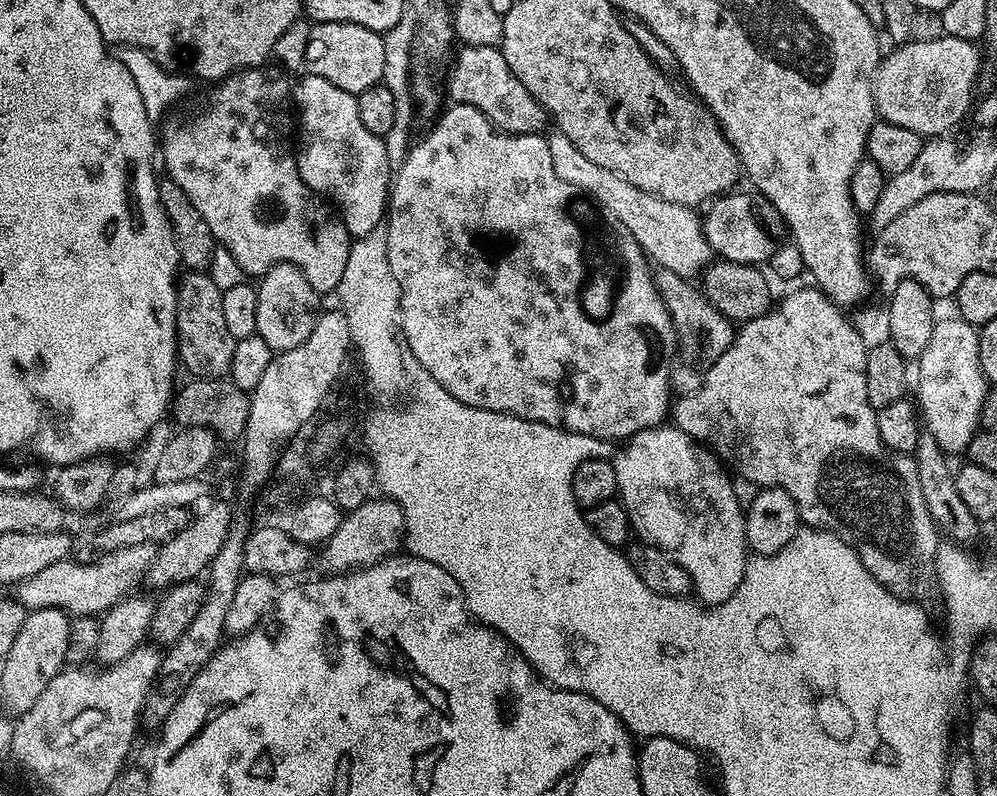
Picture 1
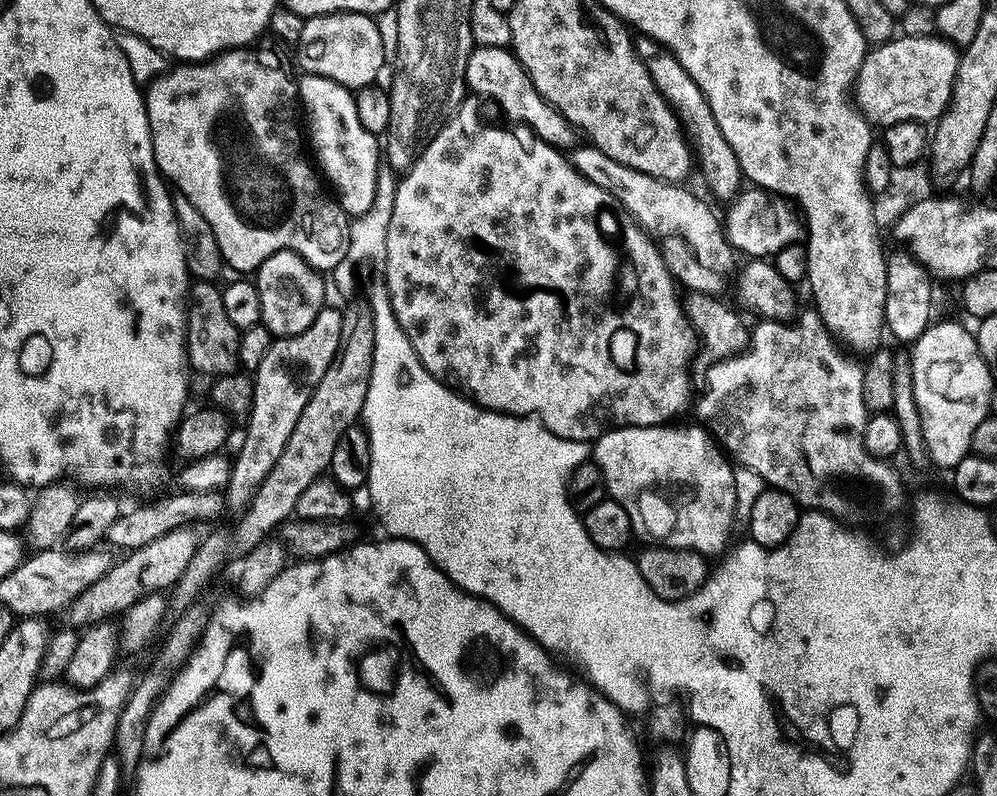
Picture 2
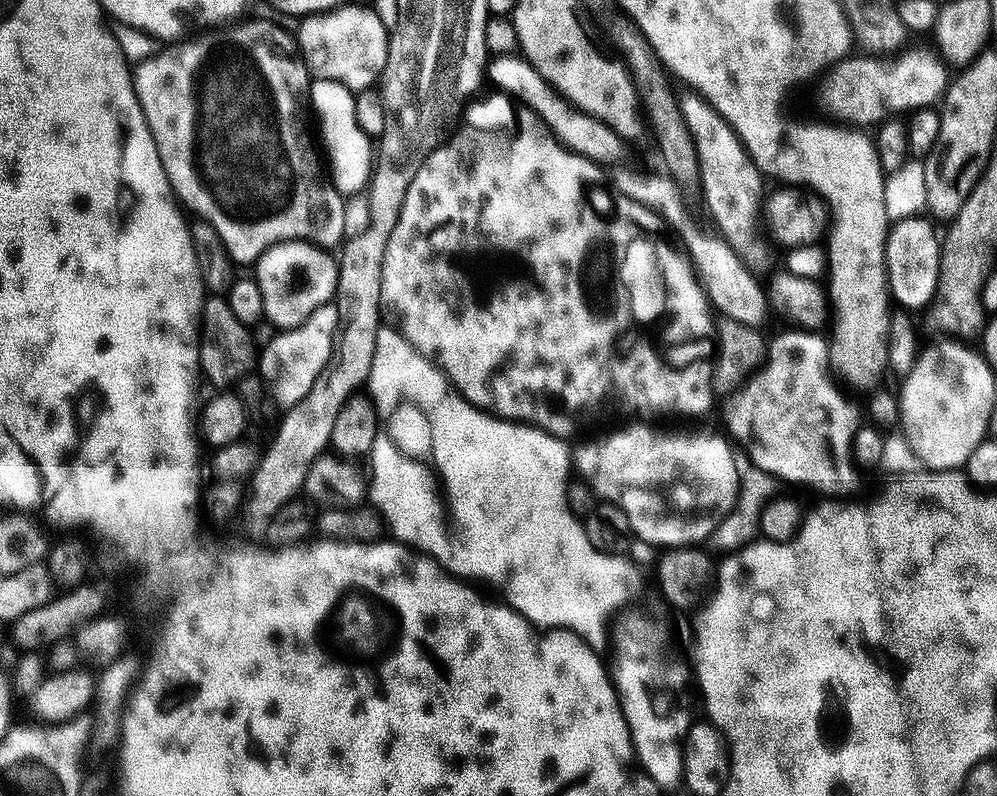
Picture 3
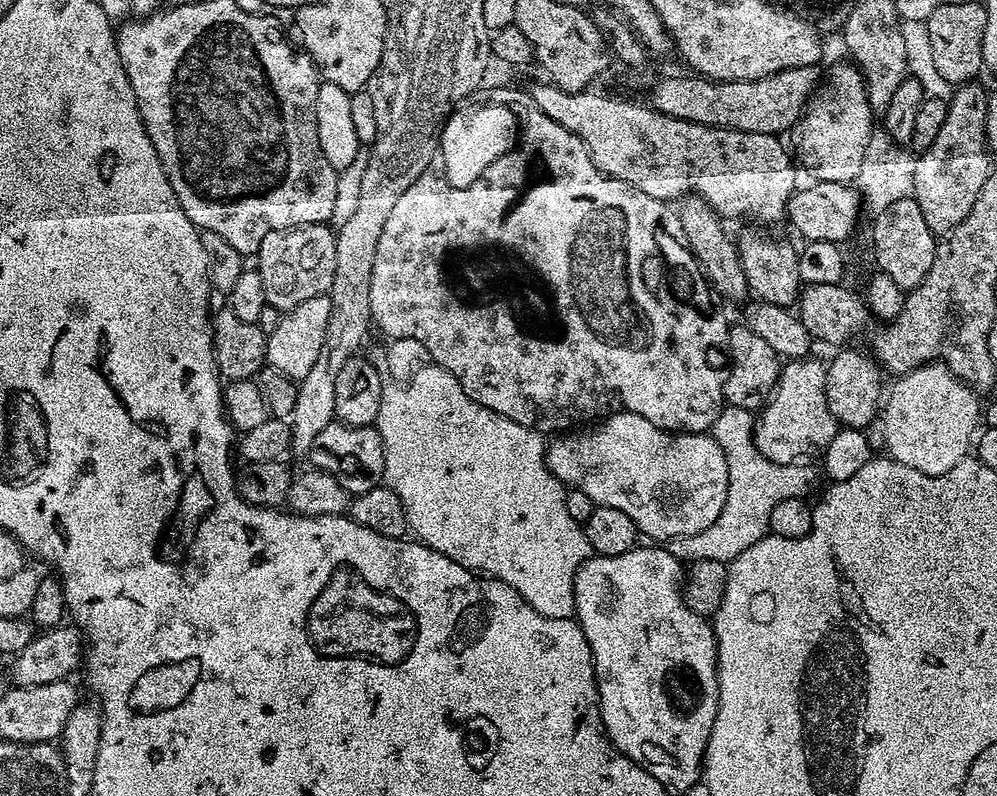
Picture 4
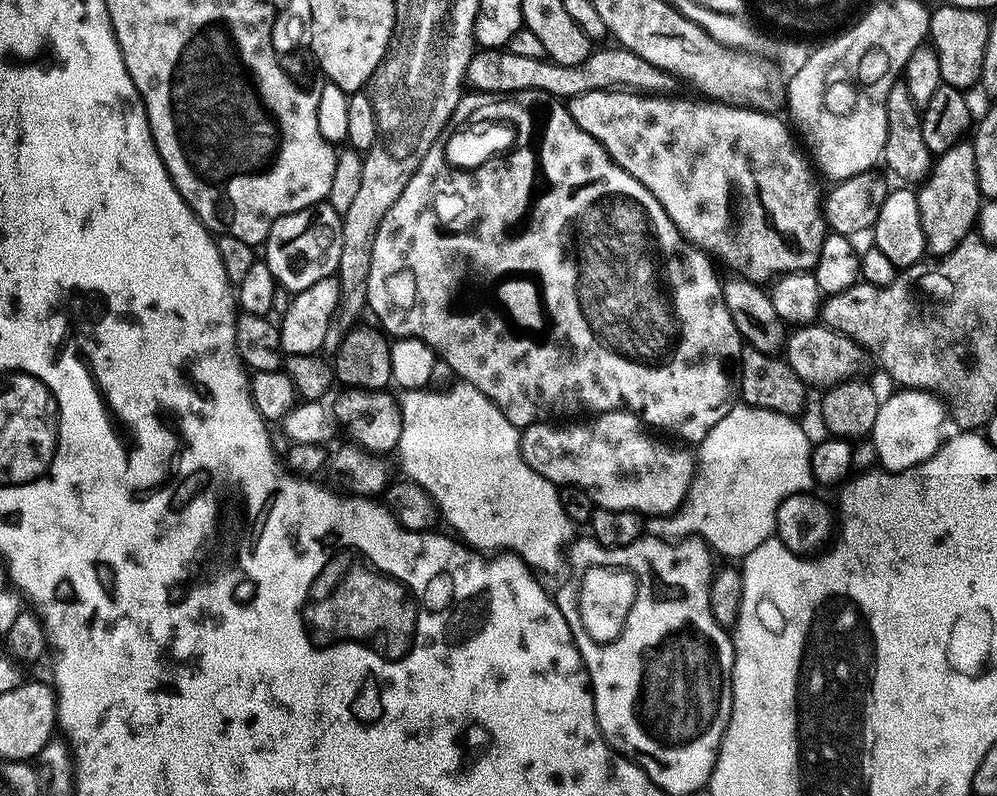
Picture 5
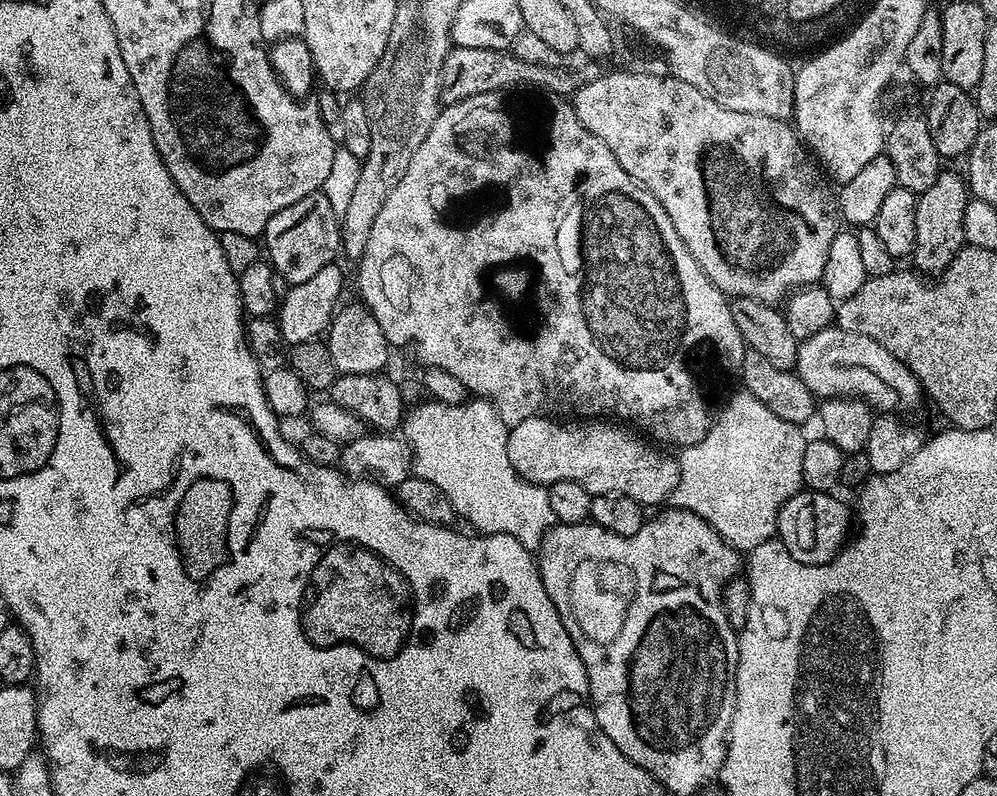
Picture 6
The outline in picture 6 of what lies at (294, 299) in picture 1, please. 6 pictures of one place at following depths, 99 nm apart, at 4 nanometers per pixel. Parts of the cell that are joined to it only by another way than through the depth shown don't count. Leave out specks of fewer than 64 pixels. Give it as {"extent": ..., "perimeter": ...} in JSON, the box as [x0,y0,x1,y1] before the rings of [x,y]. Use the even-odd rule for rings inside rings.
{"extent":[262,191,342,285],"perimeter":[[[323,191],[312,192],[309,196],[298,198],[298,202],[278,210],[274,218],[266,222],[262,233],[262,244],[274,271],[282,274],[289,285],[293,285],[306,282],[306,278],[318,274],[322,266],[333,263],[337,259],[336,255],[339,257],[342,252],[340,222],[341,217],[334,214]]]}

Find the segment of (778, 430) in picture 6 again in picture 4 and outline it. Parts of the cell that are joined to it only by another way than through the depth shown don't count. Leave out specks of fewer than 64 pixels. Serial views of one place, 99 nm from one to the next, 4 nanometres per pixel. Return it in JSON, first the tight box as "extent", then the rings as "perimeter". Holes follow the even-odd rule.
{"extent":[667,407,816,564],"perimeter":[[[725,407],[715,422],[714,435],[718,446],[722,446],[726,454],[726,502],[722,506],[722,514],[718,514],[718,518],[706,530],[667,541],[668,552],[682,562],[713,560],[728,564],[738,558],[742,550],[754,546],[754,542],[769,535],[770,510],[774,510],[778,502],[786,502],[786,498],[803,500],[811,497],[811,492],[816,488],[816,472],[808,465],[811,463],[773,464],[757,450],[754,416],[744,408]]]}

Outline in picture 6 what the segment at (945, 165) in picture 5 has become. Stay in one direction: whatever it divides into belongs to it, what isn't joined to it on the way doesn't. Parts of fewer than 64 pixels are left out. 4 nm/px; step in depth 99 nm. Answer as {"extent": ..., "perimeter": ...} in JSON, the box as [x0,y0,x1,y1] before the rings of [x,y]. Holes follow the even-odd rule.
{"extent":[910,171,970,274],"perimeter":[[[941,171],[938,182],[934,182],[934,186],[930,186],[930,190],[919,193],[916,198],[916,213],[914,214],[914,250],[912,251],[910,260],[914,262],[915,271],[920,274],[939,274],[950,266],[950,262],[954,262],[954,258],[960,253],[961,248],[965,247],[964,243],[964,215],[966,214],[966,206],[970,199],[968,185],[965,177],[960,176],[956,172]]]}

